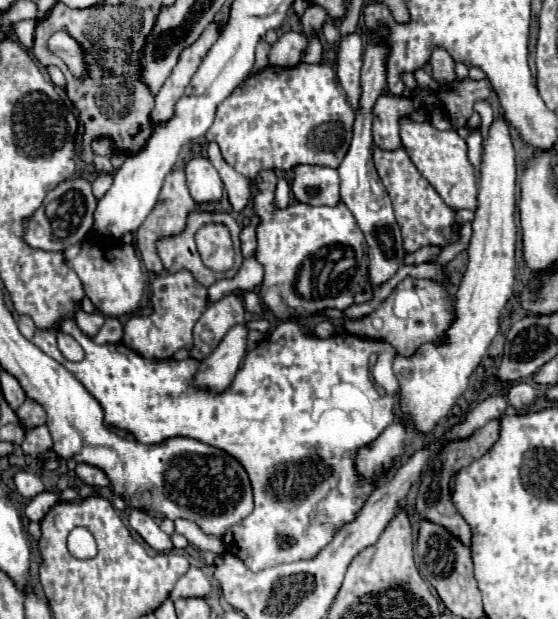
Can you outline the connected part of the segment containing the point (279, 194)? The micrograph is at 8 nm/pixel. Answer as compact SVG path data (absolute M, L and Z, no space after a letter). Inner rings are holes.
M284 178L278 180L276 192L274 192L274 206L276 208L286 208L290 204L290 186Z

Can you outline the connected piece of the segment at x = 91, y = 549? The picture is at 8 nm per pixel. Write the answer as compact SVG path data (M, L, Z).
M74 528L70 532L70 536L68 536L68 550L78 560L88 560L88 558L96 556L96 552L98 552L96 540L86 528Z

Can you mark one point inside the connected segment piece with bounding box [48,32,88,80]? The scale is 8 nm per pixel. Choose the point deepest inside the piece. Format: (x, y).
(62, 45)

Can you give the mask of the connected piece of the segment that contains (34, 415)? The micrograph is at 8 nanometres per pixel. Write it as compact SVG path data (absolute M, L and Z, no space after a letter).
M26 400L26 402L16 410L16 414L18 414L18 420L22 422L22 426L24 426L26 432L30 432L32 428L38 428L38 426L46 424L46 412L42 410L40 404L36 404L36 402L32 402L32 400Z

